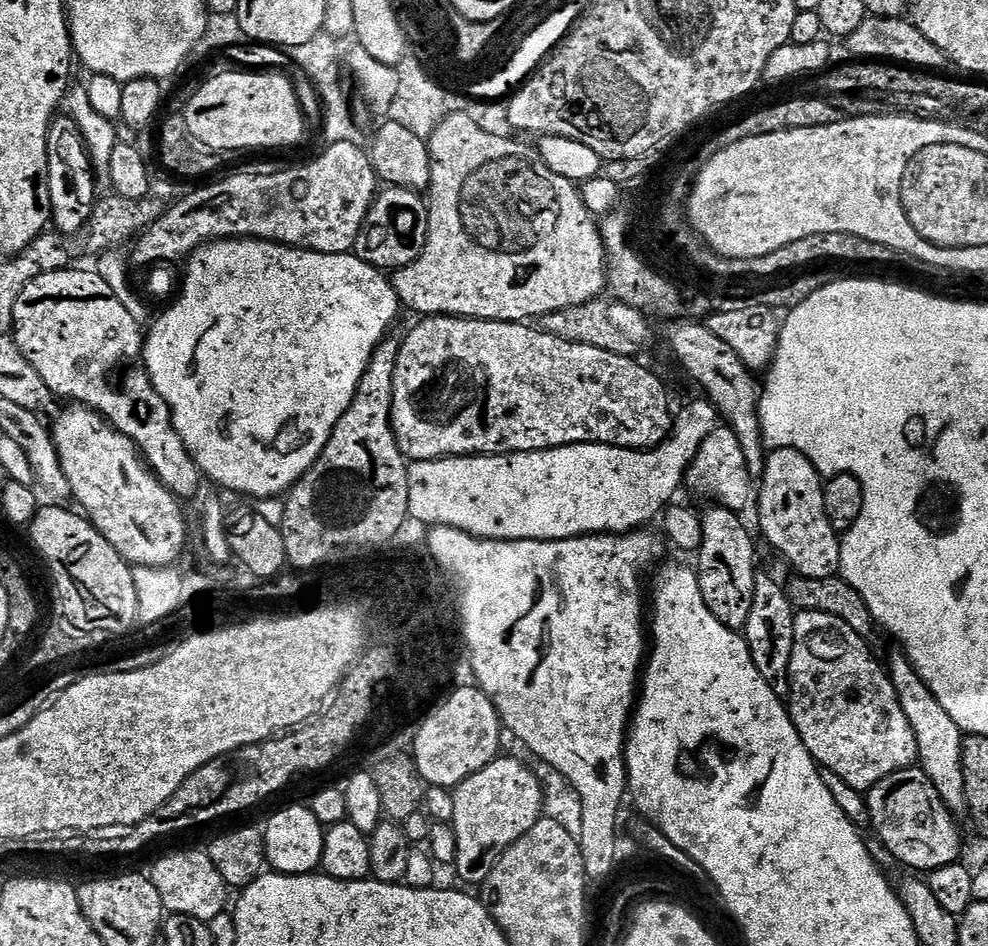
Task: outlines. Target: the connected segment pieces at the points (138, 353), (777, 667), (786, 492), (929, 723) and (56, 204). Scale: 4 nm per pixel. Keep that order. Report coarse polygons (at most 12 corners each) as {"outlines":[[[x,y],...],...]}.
{"outlines":[[[97,271],[18,294],[18,350],[56,398],[133,440],[177,500],[200,467]],[[757,573],[744,637],[758,672],[791,695],[795,613]],[[767,453],[760,532],[805,580],[840,570],[816,467]],[[907,652],[886,659],[918,766],[953,817],[967,817],[965,733]],[[57,115],[48,132],[55,231],[79,237],[98,199],[78,123]]]}

